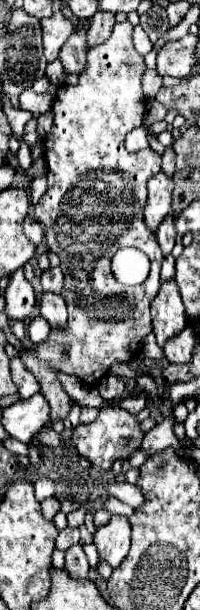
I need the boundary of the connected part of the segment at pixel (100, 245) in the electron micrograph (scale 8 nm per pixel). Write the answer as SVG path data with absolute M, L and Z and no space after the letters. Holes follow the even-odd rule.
M129 21L115 23L111 39L105 39L103 43L89 49L87 71L79 75L77 85L61 85L57 89L57 99L53 103L55 121L43 139L49 189L35 205L35 219L45 229L49 251L57 253L61 259L59 267L65 275L61 297L67 303L69 319L65 327L51 327L51 333L45 341L37 343L35 349L25 349L19 357L41 385L41 395L51 407L49 421L65 421L71 407L77 405L77 401L63 389L59 373L75 375L85 385L97 383L109 373L115 361L131 361L143 337L153 331L149 303L161 285L159 269L163 253L155 239L155 231L151 231L143 219L143 207L147 203L147 179L161 171L161 155L153 149L143 149L137 153L125 149L127 133L135 127L141 127L145 115L145 93L141 87L141 77L147 67L143 57L133 49L131 33L133 25ZM121 247L141 249L151 261L149 277L137 287L119 283L111 271L111 259Z

